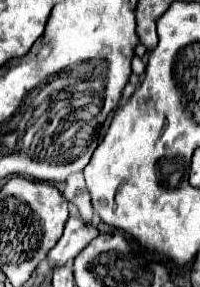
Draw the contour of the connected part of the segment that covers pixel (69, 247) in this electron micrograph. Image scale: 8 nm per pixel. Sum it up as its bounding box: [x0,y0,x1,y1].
[46,214,96,266]

